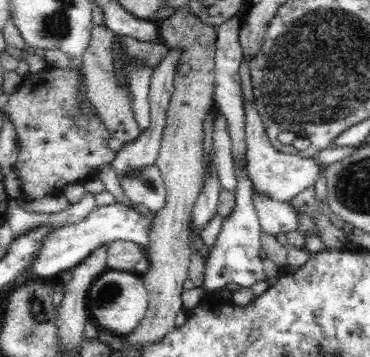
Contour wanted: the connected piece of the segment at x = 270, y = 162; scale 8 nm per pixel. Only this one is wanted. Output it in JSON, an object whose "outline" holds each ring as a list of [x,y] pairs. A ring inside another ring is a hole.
{"outline":[[[243,93],[242,107],[244,107],[246,169],[255,190],[272,200],[288,202],[288,200],[293,200],[294,196],[300,194],[304,189],[310,188],[310,186],[314,187],[318,182],[318,177],[324,176],[324,166],[317,157],[306,158],[292,155],[292,153],[278,152],[269,142],[269,137],[265,132],[264,124],[255,109],[255,105],[252,100],[245,98]]]}

